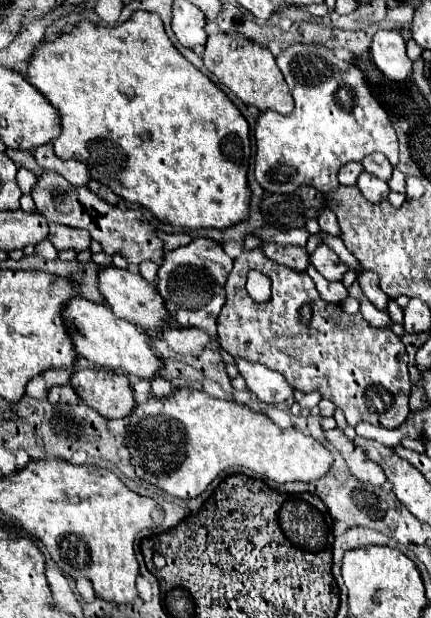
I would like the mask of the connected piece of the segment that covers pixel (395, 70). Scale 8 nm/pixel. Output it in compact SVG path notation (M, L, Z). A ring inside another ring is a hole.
M378 31L372 39L370 55L372 55L372 63L392 81L404 81L412 69L412 61L406 57L406 43L398 31Z

